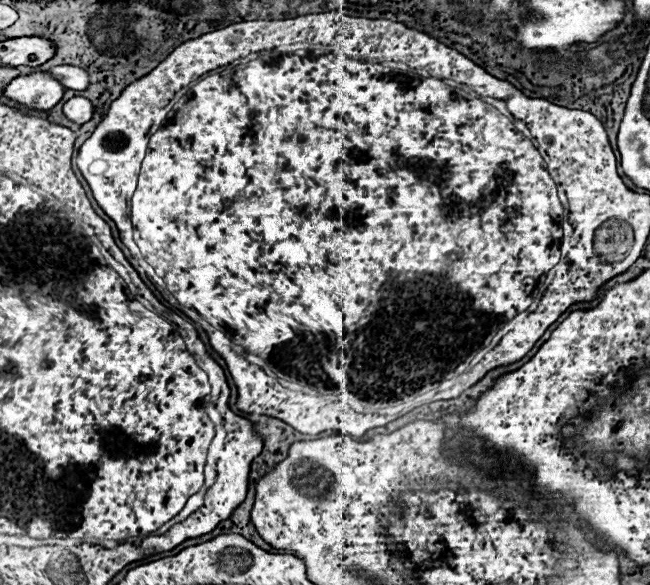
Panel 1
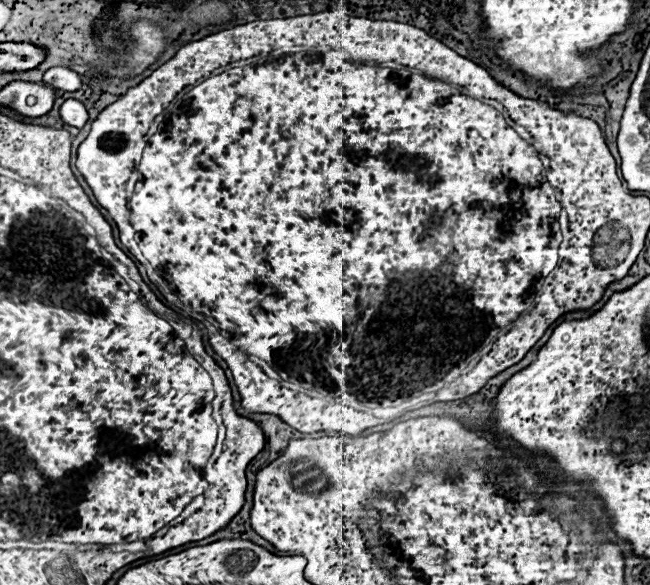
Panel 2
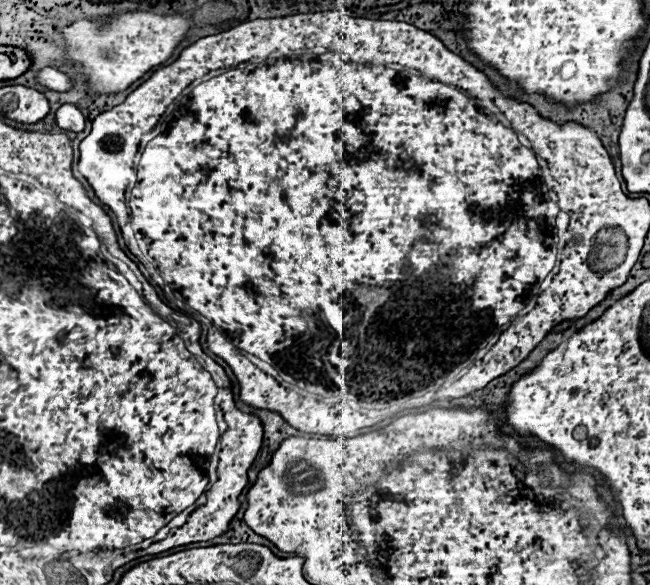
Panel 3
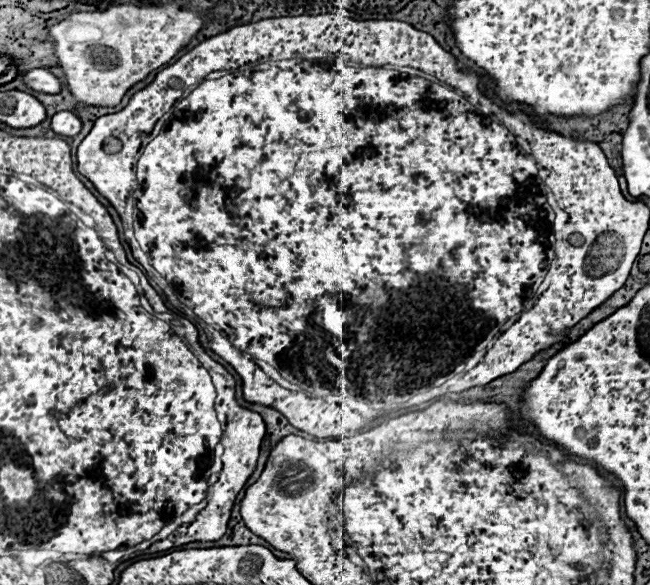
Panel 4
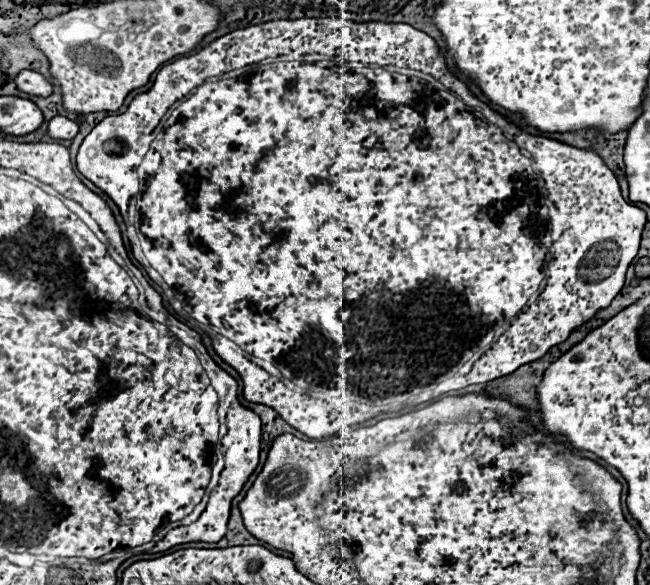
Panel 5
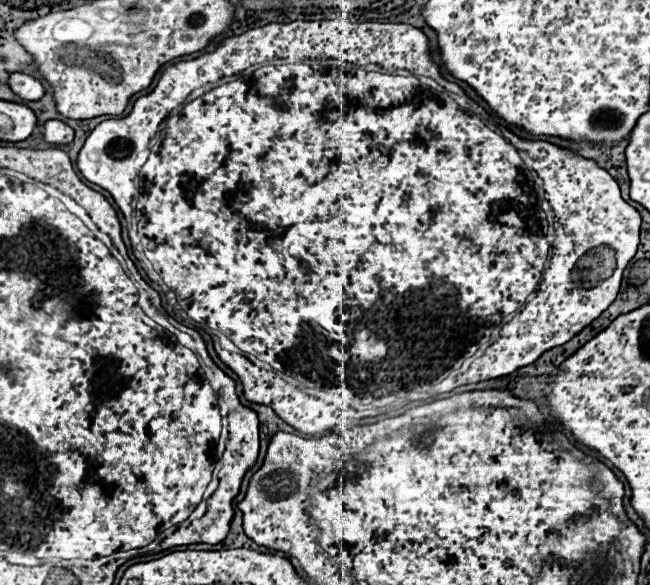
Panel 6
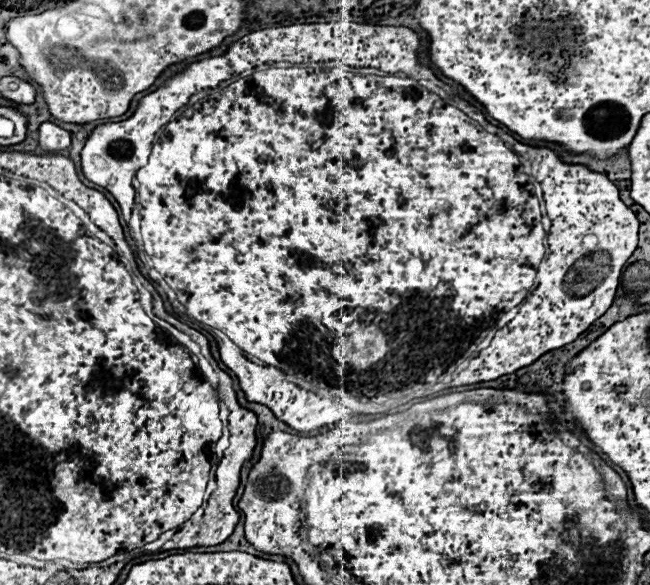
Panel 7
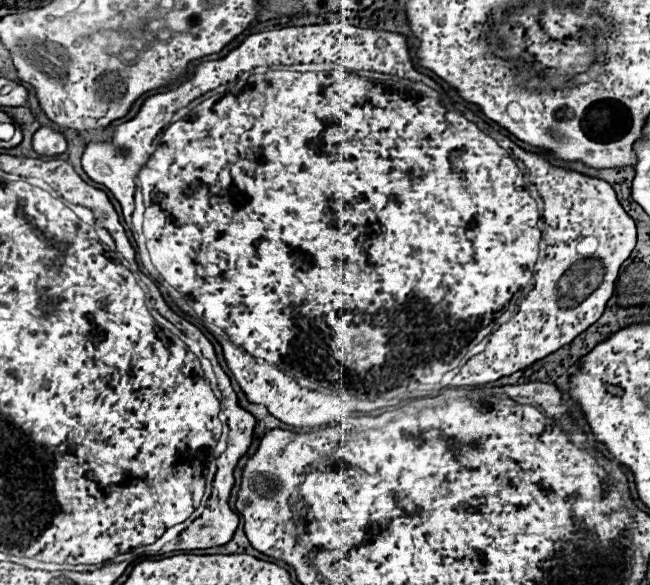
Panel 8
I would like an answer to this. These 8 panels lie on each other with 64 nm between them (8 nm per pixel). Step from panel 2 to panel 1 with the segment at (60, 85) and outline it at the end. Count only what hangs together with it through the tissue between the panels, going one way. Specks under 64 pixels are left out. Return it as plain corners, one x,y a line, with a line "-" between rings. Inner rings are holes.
62,64
62,66
50,68
50,72
56,80
64,82
64,86
70,90
86,90
90,86
90,74
88,74
88,70
84,70
80,66

